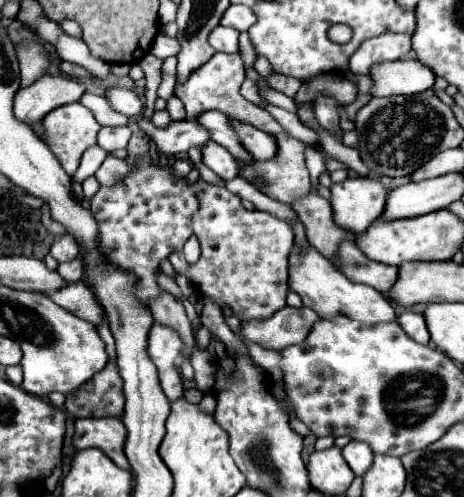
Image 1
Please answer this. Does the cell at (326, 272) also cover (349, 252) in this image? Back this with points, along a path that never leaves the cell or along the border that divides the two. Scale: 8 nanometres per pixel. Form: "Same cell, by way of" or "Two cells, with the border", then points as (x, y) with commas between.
Two cells, with the border (333, 259), (333, 263), (338, 267), (338, 270), (343, 271), (352, 282), (367, 284), (383, 295), (386, 295)

